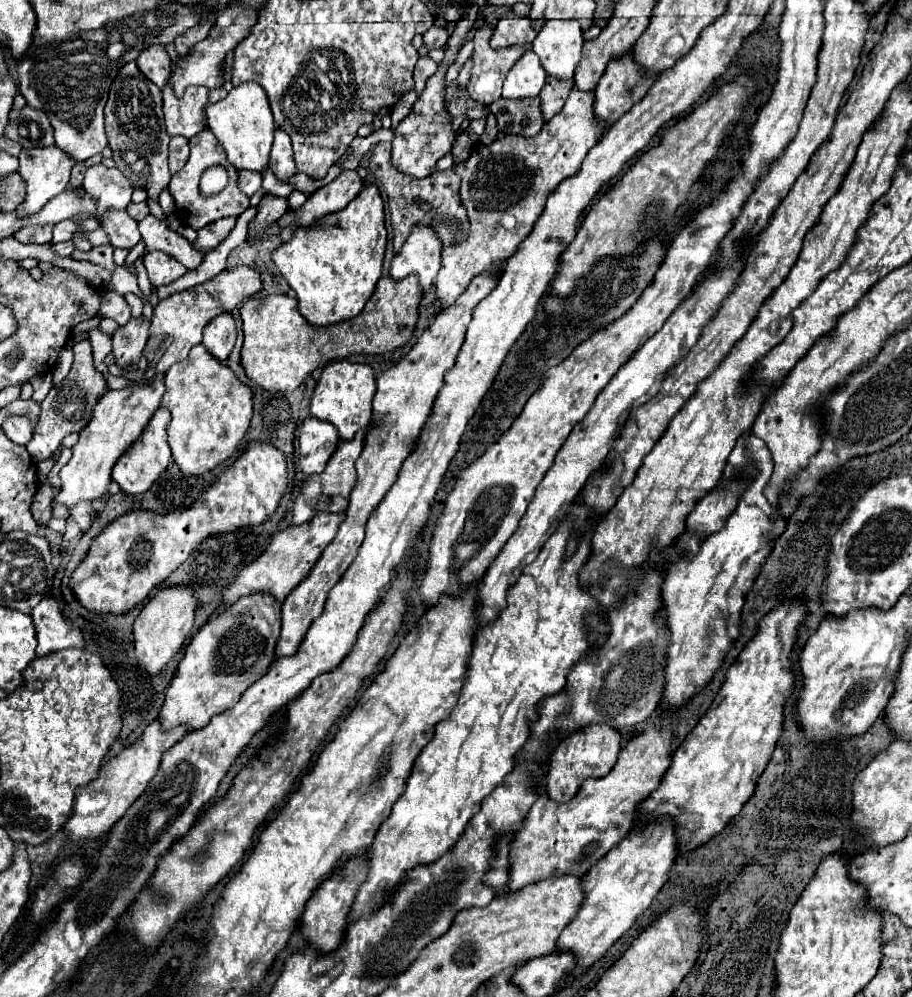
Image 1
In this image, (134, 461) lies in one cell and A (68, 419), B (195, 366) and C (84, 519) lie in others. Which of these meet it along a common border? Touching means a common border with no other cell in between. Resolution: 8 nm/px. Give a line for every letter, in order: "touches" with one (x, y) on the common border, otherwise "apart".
A: apart
B: touches (166, 431)
C: apart

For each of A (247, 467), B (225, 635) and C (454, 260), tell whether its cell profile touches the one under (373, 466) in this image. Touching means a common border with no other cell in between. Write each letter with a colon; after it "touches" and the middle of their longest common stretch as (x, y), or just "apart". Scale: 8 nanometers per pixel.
A: apart
B: touches (280, 630)
C: touches (463, 291)

